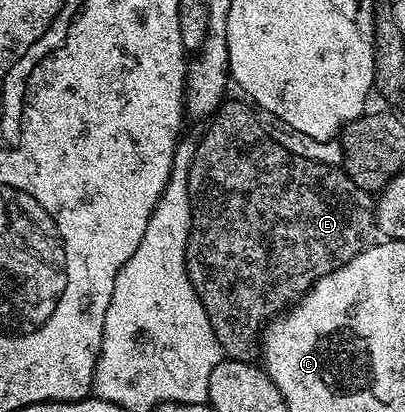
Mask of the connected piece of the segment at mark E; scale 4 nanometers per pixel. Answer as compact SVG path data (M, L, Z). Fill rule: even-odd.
M225 100L219 105L217 114L209 118L206 129L209 136L206 138L205 145L202 145L201 152L198 153L197 164L194 165L194 177L188 177L192 227L186 248L186 270L188 279L212 323L212 331L220 343L223 354L232 361L254 361L260 353L259 334L266 326L285 313L290 306L295 305L316 282L324 279L324 275L344 267L344 263L356 259L356 255L370 248L372 242L379 236L378 220L374 214L375 198L368 191L356 187L356 183L352 183L345 169L337 164L325 165L316 163L312 159L303 159L301 155L288 151L288 147L280 144L277 137L270 136L264 125L254 125L254 117L246 113L239 100L230 100Z

